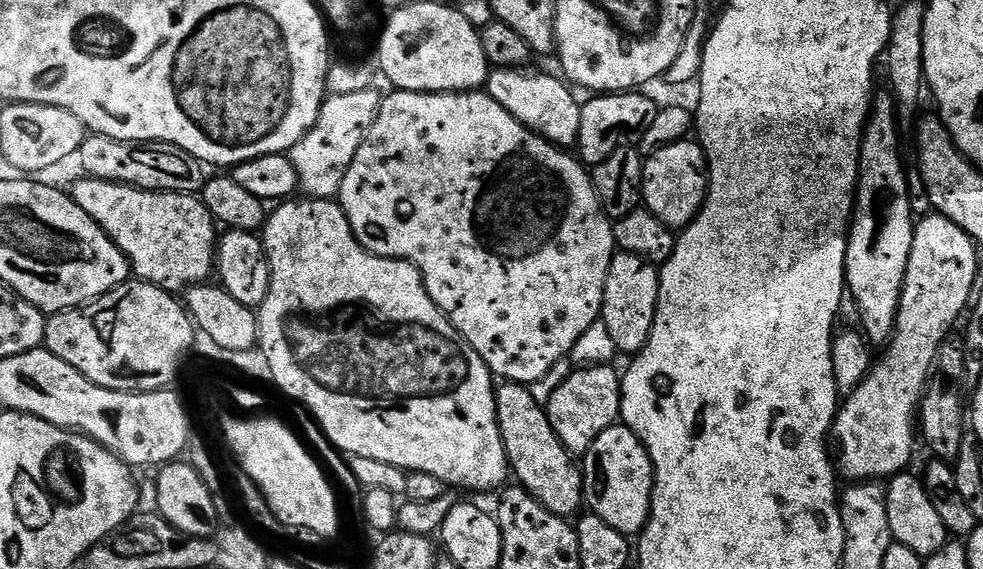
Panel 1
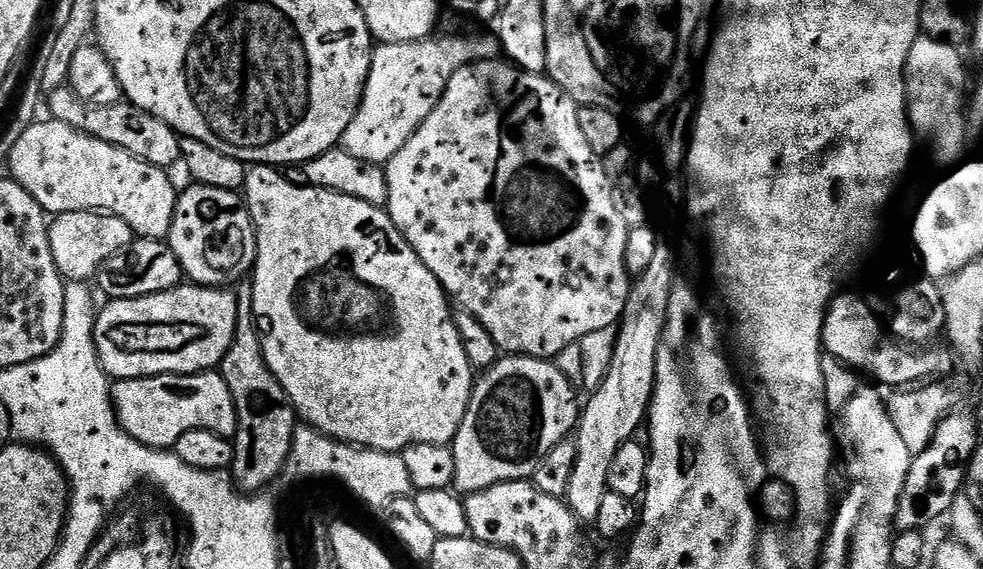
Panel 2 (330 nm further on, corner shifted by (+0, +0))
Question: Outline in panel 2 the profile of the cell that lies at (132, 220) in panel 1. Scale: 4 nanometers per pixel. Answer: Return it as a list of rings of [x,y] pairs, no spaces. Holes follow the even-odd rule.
[[[44,118],[41,124],[29,123],[28,128],[14,142],[12,152],[6,157],[11,179],[22,186],[48,214],[62,212],[86,212],[99,210],[110,216],[117,216],[137,237],[145,240],[164,240],[170,228],[172,214],[178,195],[168,181],[169,173],[162,168],[142,162],[106,142],[77,128],[66,126],[51,118]]]

